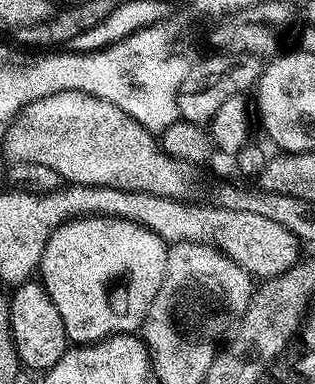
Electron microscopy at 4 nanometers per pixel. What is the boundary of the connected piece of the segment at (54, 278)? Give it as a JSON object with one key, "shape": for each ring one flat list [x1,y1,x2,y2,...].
{"shape":[[95,215,85,219,72,219,70,222,58,227,52,233,52,237,46,243,46,248,42,254,40,264,40,282,46,288,48,297,52,297,52,305,56,305,56,310,60,312,60,321,64,321,67,340,74,345,96,344,102,339,111,339,114,335,128,335,137,332,146,319,148,309,164,281,166,272,166,253,168,244,156,233,144,229,139,223,124,221,123,219,113,219,103,215]]}

